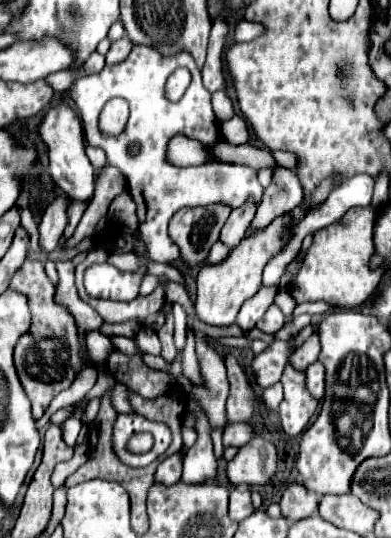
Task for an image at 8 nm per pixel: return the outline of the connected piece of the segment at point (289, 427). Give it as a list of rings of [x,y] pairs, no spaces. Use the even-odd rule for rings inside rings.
[[[291,365],[285,367],[281,383],[285,389],[285,399],[279,407],[283,431],[295,437],[305,429],[311,415],[315,413],[317,399],[313,399],[305,389],[305,373],[293,369]]]

